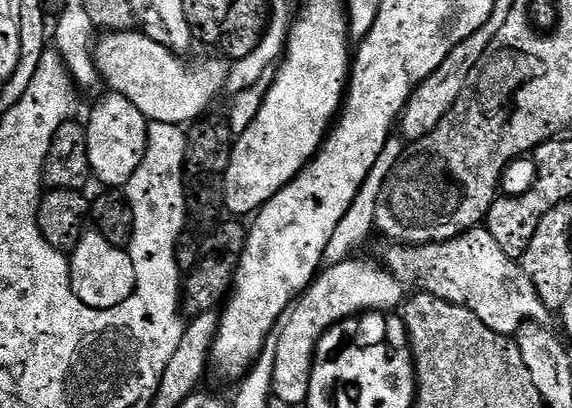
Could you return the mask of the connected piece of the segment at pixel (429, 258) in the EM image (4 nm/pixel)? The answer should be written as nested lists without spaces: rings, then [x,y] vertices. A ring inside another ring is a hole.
[[[485,227],[470,229],[463,237],[454,237],[439,245],[390,243],[385,247],[386,254],[383,255],[381,264],[403,286],[410,287],[415,281],[418,287],[429,291],[434,297],[472,311],[492,331],[514,335],[524,324],[547,320],[546,304],[540,295],[536,295],[536,287],[532,287],[526,278],[521,264],[504,255]]]

